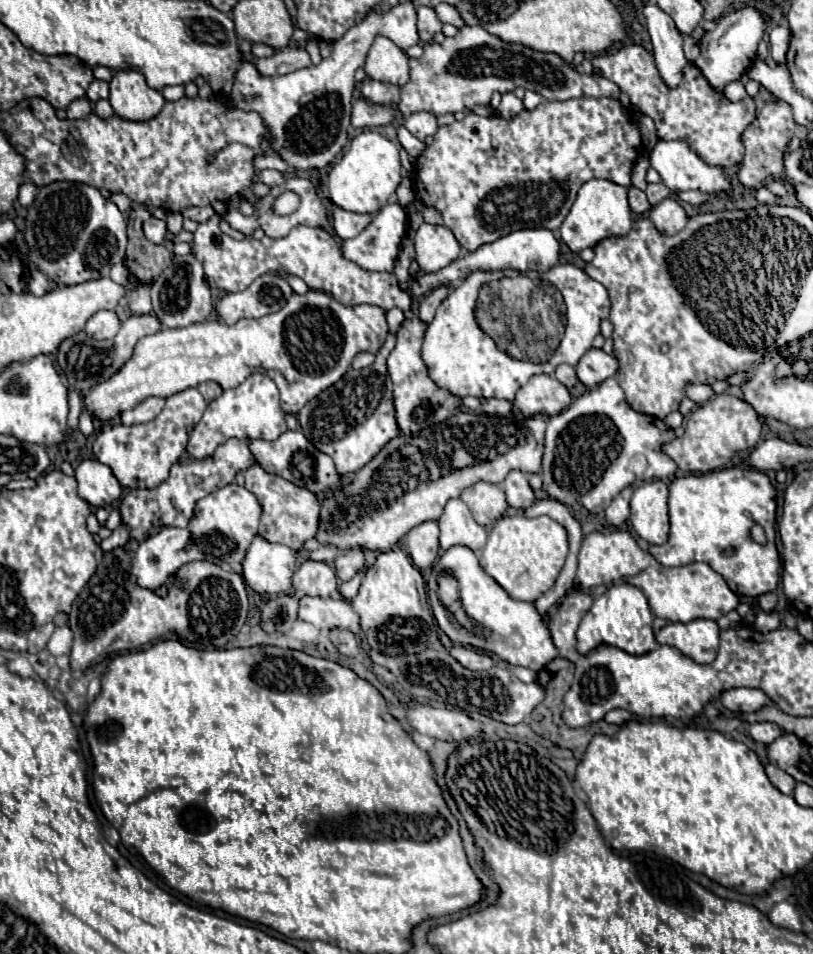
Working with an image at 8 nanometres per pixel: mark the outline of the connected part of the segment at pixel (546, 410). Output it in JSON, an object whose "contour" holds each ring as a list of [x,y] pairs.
{"contour":[[[534,375],[514,399],[522,415],[558,415],[570,405],[570,391],[552,375]]]}

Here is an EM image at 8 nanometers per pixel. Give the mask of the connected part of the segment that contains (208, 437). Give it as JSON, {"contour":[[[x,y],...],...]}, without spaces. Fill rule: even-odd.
{"contour":[[[254,373],[234,389],[224,391],[218,399],[210,401],[202,419],[194,427],[188,441],[188,455],[194,459],[206,459],[214,455],[218,443],[226,443],[230,437],[238,439],[278,439],[286,431],[286,415],[280,407],[280,393],[276,383],[266,373]]]}

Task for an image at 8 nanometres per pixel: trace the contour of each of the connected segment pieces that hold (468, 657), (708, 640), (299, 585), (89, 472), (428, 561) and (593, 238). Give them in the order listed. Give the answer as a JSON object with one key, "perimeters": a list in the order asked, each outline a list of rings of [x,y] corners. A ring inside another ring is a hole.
{"perimeters":[[[[454,645],[450,649],[450,655],[454,655],[454,659],[458,659],[458,663],[462,663],[462,667],[466,667],[470,671],[486,671],[494,665],[490,655],[470,649],[470,647],[462,647],[462,645]]],[[[694,619],[688,623],[668,623],[656,635],[660,645],[682,651],[696,663],[712,663],[718,655],[718,625],[712,619]]],[[[306,559],[298,571],[294,573],[294,601],[298,601],[302,595],[318,595],[318,597],[330,597],[336,591],[336,575],[334,569],[326,563]]],[[[96,459],[82,461],[76,467],[78,495],[92,507],[110,507],[122,495],[122,487],[112,475],[110,467]]],[[[436,521],[420,523],[406,535],[408,553],[418,569],[428,569],[438,559],[440,553],[438,539],[440,539],[440,527]]],[[[590,179],[578,191],[578,197],[560,225],[560,239],[574,251],[580,253],[586,247],[594,247],[606,237],[626,235],[632,225],[632,211],[628,207],[628,189],[606,179]]]]}

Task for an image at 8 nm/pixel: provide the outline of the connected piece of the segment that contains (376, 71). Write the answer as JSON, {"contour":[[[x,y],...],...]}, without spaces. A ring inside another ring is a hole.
{"contour":[[[378,35],[368,51],[364,71],[370,79],[404,87],[410,81],[408,55],[390,39]]]}

